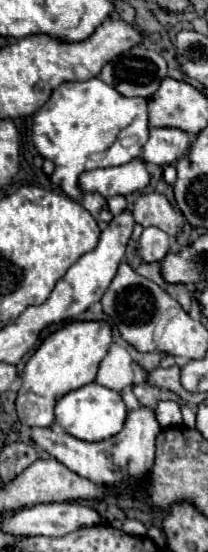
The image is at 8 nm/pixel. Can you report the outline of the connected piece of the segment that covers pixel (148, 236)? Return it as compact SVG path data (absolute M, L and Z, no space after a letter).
M144 228L140 242L138 242L138 252L144 258L144 262L158 262L166 256L170 246L168 234L164 234L160 228Z

